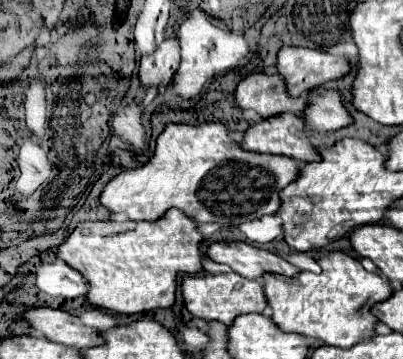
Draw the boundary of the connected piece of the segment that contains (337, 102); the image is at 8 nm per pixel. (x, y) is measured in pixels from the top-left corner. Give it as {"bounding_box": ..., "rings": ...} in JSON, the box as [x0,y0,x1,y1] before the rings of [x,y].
{"bounding_box":[303,90,353,132],"rings":[[[325,90],[307,94],[309,108],[303,112],[303,118],[311,130],[317,132],[335,132],[353,124],[351,114],[345,108],[343,96],[337,90]]]}

